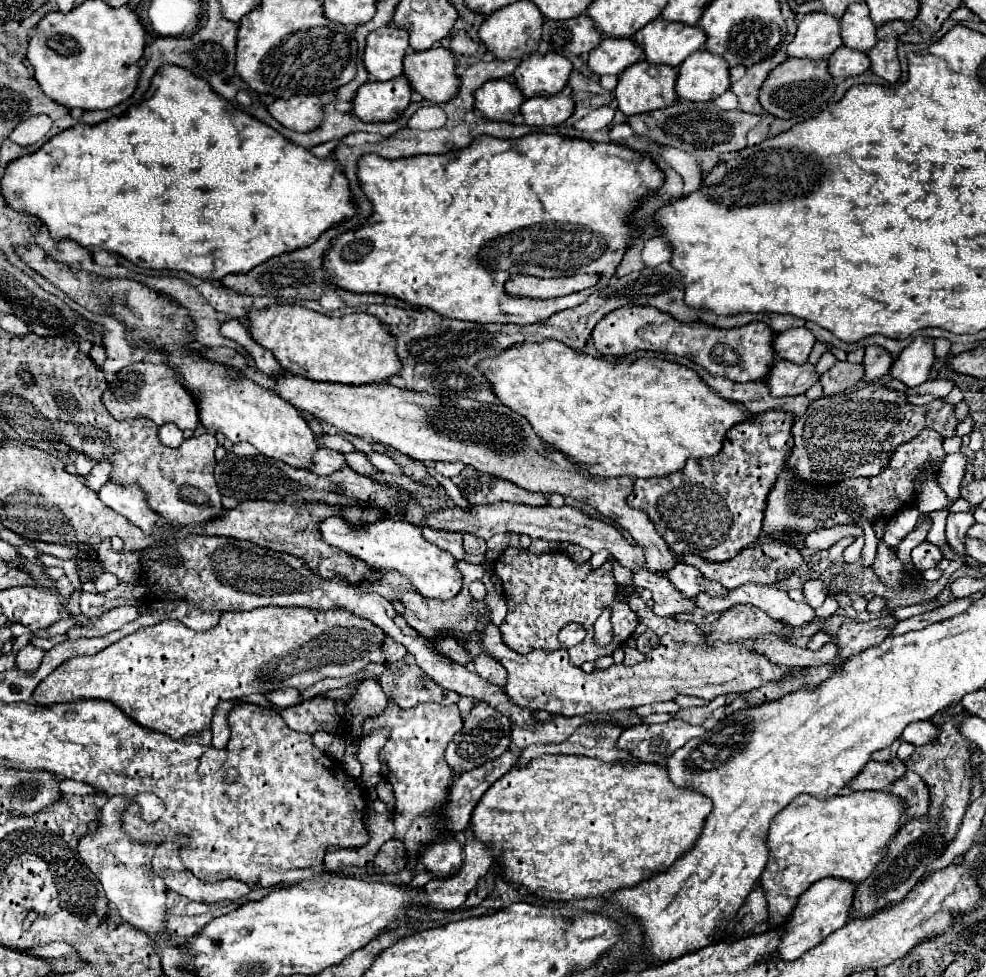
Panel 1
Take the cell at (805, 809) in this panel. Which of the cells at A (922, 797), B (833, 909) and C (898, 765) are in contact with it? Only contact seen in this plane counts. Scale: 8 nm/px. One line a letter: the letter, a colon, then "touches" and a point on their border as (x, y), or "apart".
A: touches (900, 799)
B: touches (808, 887)
C: touches (868, 790)

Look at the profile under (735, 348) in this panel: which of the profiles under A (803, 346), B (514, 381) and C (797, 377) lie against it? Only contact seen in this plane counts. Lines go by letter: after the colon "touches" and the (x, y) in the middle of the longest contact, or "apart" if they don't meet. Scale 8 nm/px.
A: touches (772, 346)
B: touches (610, 357)
C: touches (770, 368)

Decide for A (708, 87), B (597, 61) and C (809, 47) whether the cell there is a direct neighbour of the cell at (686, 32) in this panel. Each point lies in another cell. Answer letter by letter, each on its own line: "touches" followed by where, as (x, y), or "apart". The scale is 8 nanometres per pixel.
A: touches (689, 55)
B: touches (639, 45)
C: apart

